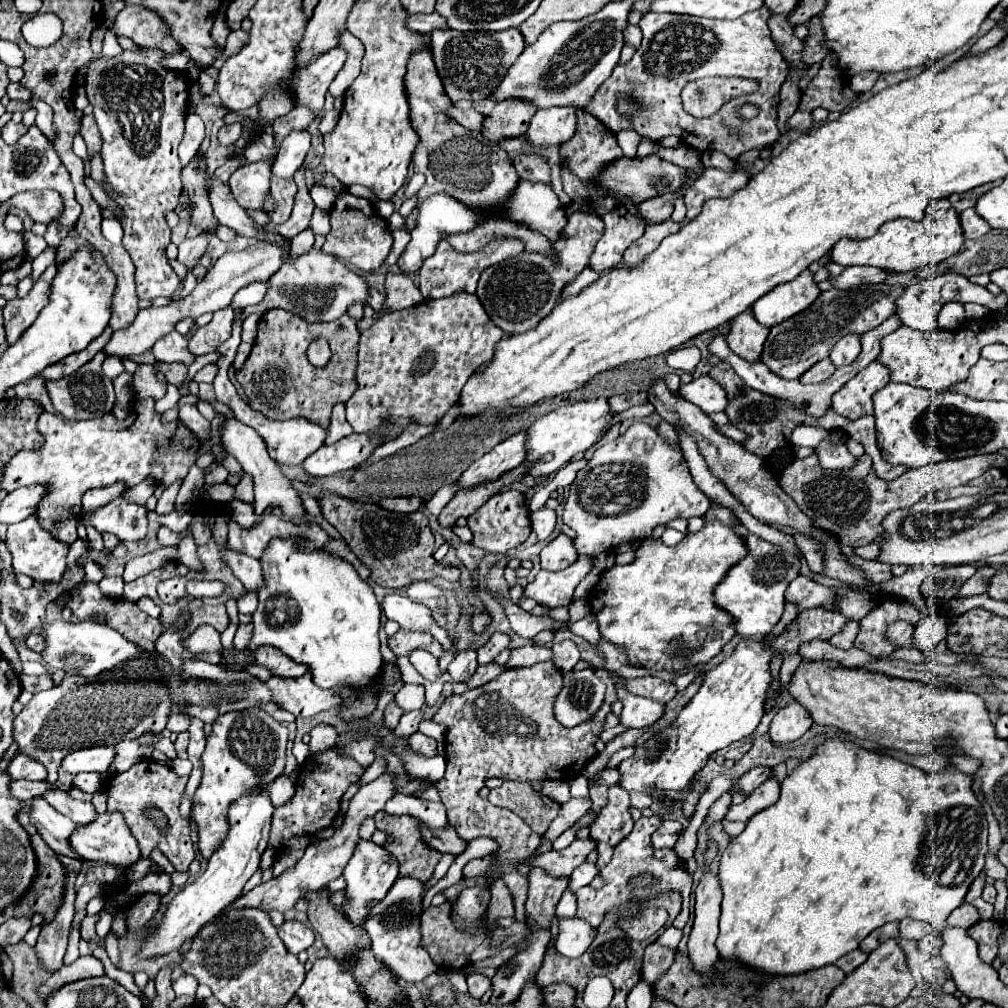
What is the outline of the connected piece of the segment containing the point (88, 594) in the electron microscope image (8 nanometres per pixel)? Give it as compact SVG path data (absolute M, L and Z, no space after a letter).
M84 581L78 585L78 589L74 589L72 593L68 593L66 605L72 609L74 617L78 617L80 621L90 621L90 619L102 619L106 625L110 625L112 629L116 629L118 633L122 633L122 637L126 637L128 641L132 641L134 645L138 645L138 649L146 649L146 653L158 653L154 643L156 639L164 633L164 625L160 623L160 619L154 619L150 615L146 615L144 611L140 611L140 607L136 603L130 603L122 597L112 599L106 597L98 583L92 581Z

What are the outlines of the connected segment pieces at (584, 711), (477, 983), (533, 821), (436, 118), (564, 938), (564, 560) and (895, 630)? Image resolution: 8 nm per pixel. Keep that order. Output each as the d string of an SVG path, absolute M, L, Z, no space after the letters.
M588 669L564 673L562 689L554 701L554 717L564 727L580 725L582 721L590 721L594 713L602 707L606 685L596 673Z
M470 975L468 979L468 993L470 993L470 997L476 997L476 999L480 999L488 989L490 989L490 979L486 979L484 975Z
M504 781L500 787L490 791L488 801L496 807L510 809L540 835L546 833L548 825L556 819L560 811L560 803L532 791L528 783L518 781Z
M430 47L410 55L408 73L404 77L404 89L410 101L412 127L420 135L420 143L416 145L412 157L414 171L426 175L426 183L418 191L418 199L424 201L428 195L442 191L450 193L452 197L474 209L506 201L508 195L516 189L520 177L512 167L508 155L500 149L500 145L490 143L478 131L464 129L442 113L444 109L452 107L452 101L444 93L442 81L432 61Z
M558 917L558 939L556 949L564 957L580 957L594 941L596 929L580 917Z
M558 535L556 539L552 539L542 549L542 555L540 555L542 569L546 571L562 571L570 567L576 559L578 559L578 553L566 535Z
M904 621L892 623L892 625L888 627L890 639L892 639L896 645L900 645L900 647L912 647L912 631L914 631L914 627L908 625L908 623L904 623Z

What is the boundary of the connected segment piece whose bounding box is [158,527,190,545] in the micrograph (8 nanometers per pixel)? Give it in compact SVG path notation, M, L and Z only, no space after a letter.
M162 527L162 529L158 531L158 541L160 541L162 545L178 545L178 541L180 541L188 531L190 531L190 527L188 527L184 533L176 535L176 533L172 533L168 527Z

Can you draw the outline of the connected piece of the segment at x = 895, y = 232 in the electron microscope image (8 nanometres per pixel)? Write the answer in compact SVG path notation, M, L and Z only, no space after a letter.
M940 199L926 209L924 219L918 223L910 219L894 219L882 225L882 229L878 229L874 237L862 241L848 241L848 239L838 241L838 245L834 245L834 249L830 251L830 259L844 267L870 265L870 267L884 269L888 273L906 273L906 271L922 269L926 265L936 265L944 261L946 257L958 253L962 243L964 243L964 235L958 221L958 213L954 213L948 199Z

